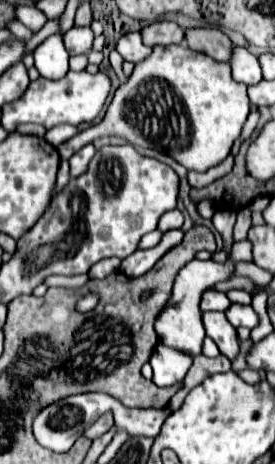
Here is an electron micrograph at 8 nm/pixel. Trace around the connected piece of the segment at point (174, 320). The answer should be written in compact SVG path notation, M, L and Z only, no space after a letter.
M234 242L230 258L220 264L214 260L202 262L202 260L192 260L190 264L186 264L174 282L174 290L172 290L172 298L170 304L166 306L166 312L162 312L162 316L158 316L158 324L156 324L156 332L160 336L160 342L168 348L180 350L188 356L200 356L202 354L202 342L206 338L204 334L204 324L202 324L202 312L200 312L200 296L206 288L230 280L234 276L236 264L238 262L254 262L252 258L252 242Z

